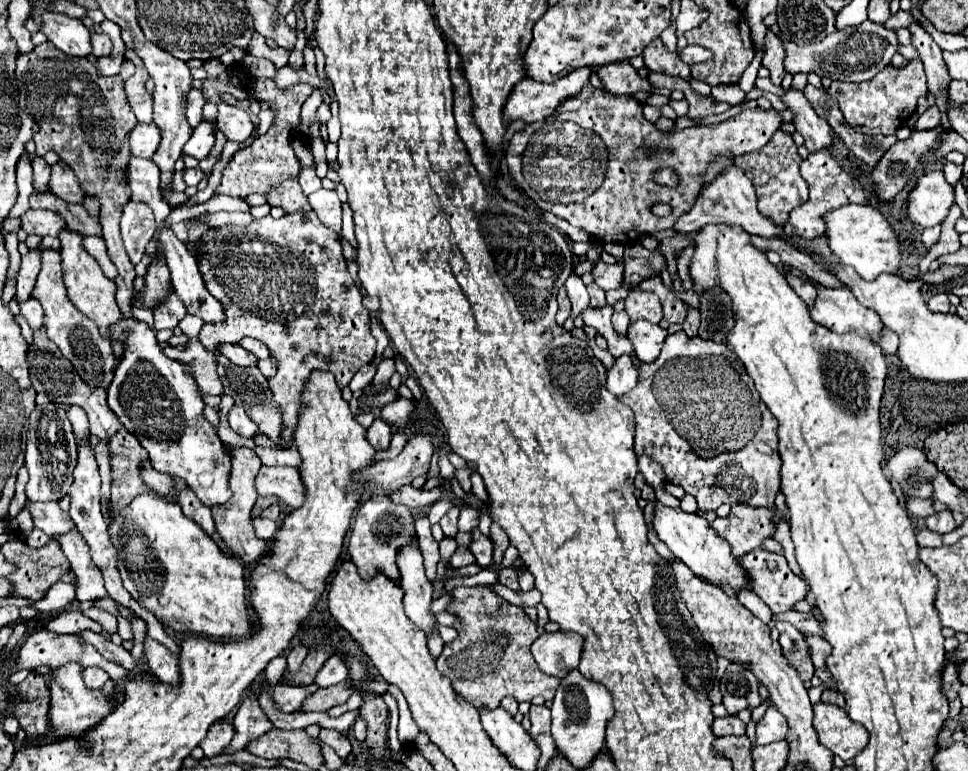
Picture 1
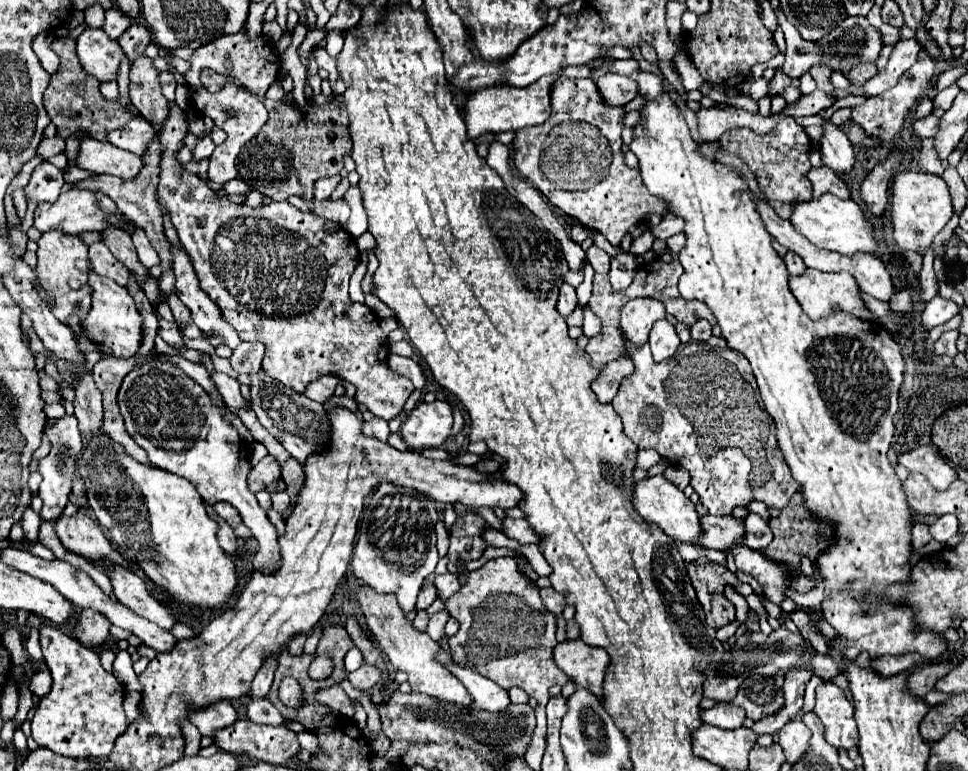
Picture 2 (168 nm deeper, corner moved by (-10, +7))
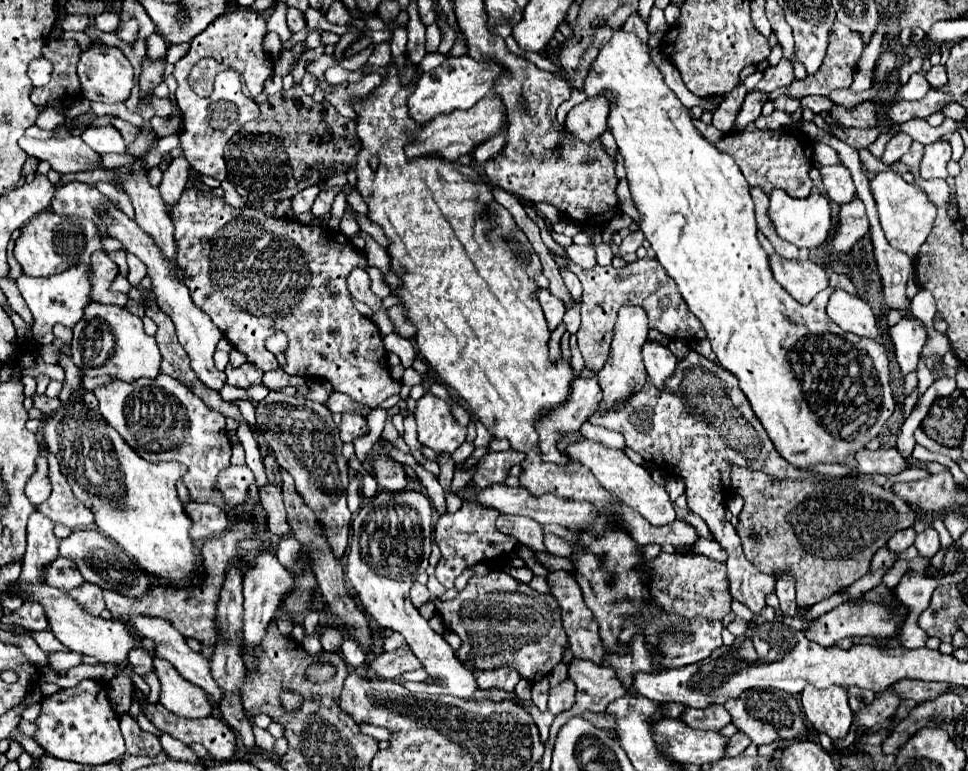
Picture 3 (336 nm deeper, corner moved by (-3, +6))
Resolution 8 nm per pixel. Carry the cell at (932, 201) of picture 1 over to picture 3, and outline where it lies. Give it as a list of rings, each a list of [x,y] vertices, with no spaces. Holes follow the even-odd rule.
[[[879,172],[871,180],[871,194],[877,202],[879,220],[881,220],[885,238],[889,240],[889,244],[893,248],[905,252],[911,260],[915,260],[921,244],[927,240],[927,236],[933,228],[935,214],[937,214],[935,204],[931,204],[927,194],[919,192],[913,184],[905,182],[901,176],[895,176],[895,172]]]

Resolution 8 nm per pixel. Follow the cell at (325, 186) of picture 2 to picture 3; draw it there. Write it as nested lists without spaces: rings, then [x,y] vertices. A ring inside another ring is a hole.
[[[309,186],[309,188],[305,188],[303,192],[295,194],[295,196],[291,198],[293,214],[299,216],[299,214],[303,214],[303,212],[309,212],[311,206],[313,206],[313,202],[315,202],[315,198],[317,198],[317,194],[319,194],[319,186]]]

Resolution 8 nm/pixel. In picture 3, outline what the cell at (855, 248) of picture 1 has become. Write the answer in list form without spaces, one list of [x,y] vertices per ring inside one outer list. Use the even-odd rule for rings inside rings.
[[[775,188],[769,194],[767,214],[769,214],[777,234],[783,240],[795,244],[797,248],[809,248],[811,250],[811,248],[819,248],[819,246],[823,246],[823,242],[827,242],[827,232],[831,228],[831,206],[823,194],[811,194],[809,198],[797,200],[797,198],[791,198],[785,190]]]

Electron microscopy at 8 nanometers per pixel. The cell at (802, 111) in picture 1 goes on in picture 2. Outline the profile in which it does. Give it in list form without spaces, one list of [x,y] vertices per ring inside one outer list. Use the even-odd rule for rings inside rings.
[[[830,119],[822,123],[822,137],[818,141],[822,163],[832,167],[836,173],[846,175],[854,167],[854,151],[846,137],[846,133],[840,131],[838,125],[834,125]]]

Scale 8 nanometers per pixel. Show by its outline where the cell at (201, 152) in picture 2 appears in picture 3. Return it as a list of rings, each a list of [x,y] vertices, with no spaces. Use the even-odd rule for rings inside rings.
[[[181,156],[181,158],[175,158],[173,164],[163,172],[159,192],[161,192],[161,196],[169,208],[173,208],[175,202],[179,200],[179,196],[183,194],[187,178],[189,178],[189,170],[191,170],[189,162]]]

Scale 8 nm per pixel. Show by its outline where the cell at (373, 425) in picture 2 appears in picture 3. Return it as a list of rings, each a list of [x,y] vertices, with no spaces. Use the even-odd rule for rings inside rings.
[[[345,412],[343,420],[339,424],[339,434],[343,442],[353,442],[355,438],[361,438],[363,432],[367,428],[367,422],[363,416],[353,414],[353,412]]]

